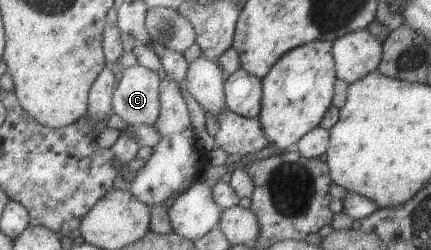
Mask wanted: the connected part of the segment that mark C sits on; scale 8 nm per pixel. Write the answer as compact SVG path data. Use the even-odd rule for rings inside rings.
M140 64L126 68L113 96L113 112L128 126L154 127L161 117L161 79L156 71Z

